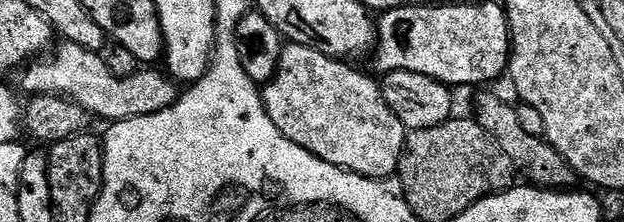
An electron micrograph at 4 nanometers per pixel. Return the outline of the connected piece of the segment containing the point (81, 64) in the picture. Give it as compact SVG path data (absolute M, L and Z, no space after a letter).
M70 42L59 46L54 58L38 57L20 71L21 86L26 90L26 95L50 94L55 98L68 98L82 106L94 119L106 118L109 124L163 112L178 100L178 83L160 69L141 68L131 76L120 78L109 70L106 59L100 53L84 50Z

